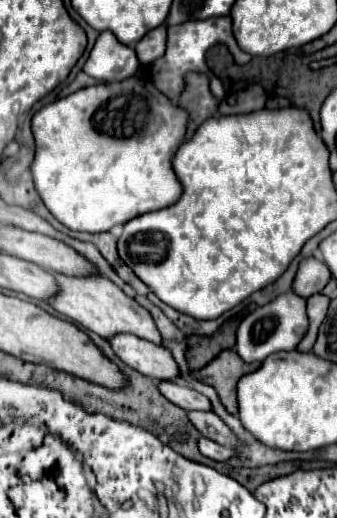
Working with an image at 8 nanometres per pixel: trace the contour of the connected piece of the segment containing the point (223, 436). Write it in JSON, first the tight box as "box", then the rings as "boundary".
{"box":[187,410,237,448],"boundary":[[[187,410],[187,418],[205,438],[209,438],[217,444],[231,446],[231,448],[237,446],[235,434],[221,422],[221,418],[217,414],[203,412],[203,410]]]}

